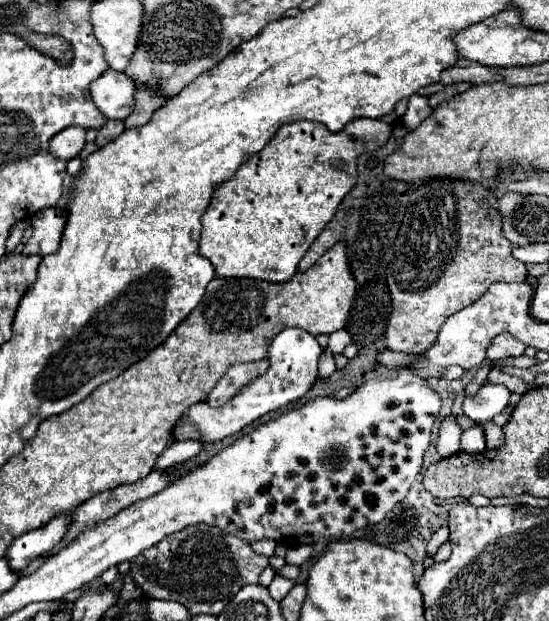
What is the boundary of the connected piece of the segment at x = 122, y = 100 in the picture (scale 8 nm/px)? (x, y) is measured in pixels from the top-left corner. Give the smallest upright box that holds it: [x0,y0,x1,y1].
[90,68,136,120]

